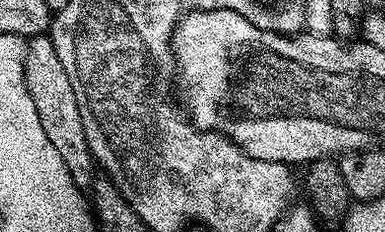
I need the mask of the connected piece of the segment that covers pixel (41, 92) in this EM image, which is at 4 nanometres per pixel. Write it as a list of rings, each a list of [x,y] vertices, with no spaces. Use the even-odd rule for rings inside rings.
[[[51,36],[33,37],[27,42],[27,47],[28,53],[22,59],[22,68],[30,99],[34,99],[38,119],[42,119],[42,131],[46,131],[46,139],[54,143],[54,151],[62,155],[62,161],[66,163],[76,186],[81,191],[91,190],[94,180],[92,172],[98,169],[98,165],[84,134],[78,99],[74,99],[74,87],[70,87],[70,75],[66,75],[66,67],[62,67],[58,60],[58,51],[54,51]]]

